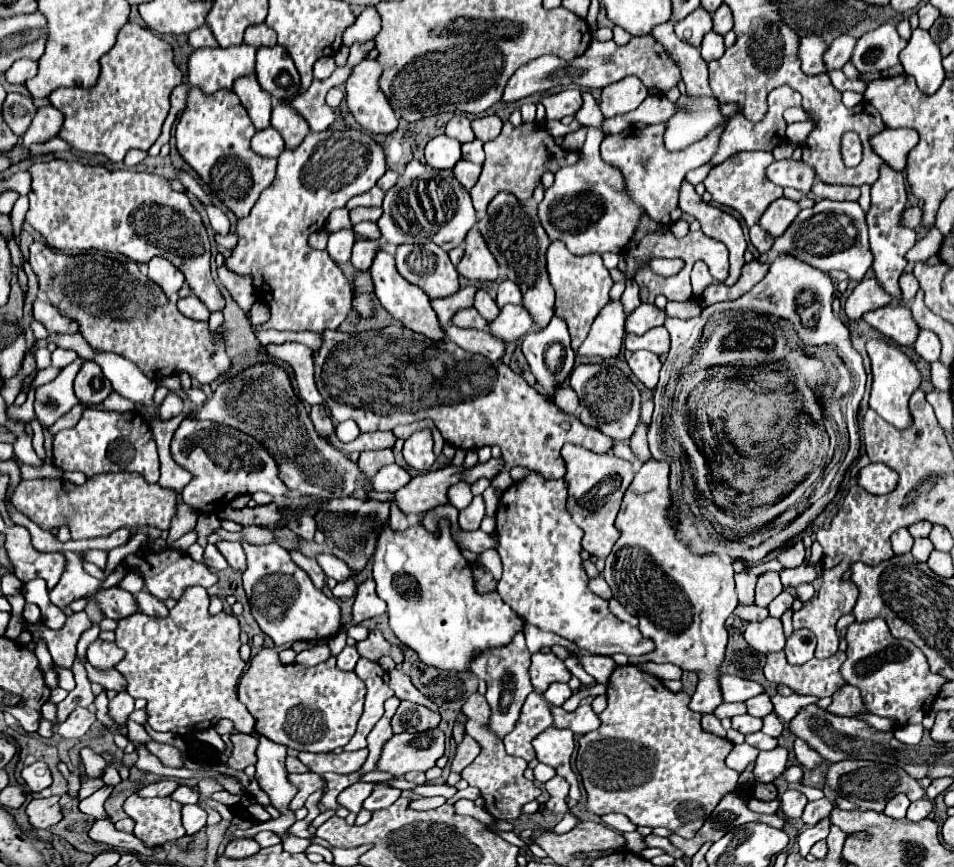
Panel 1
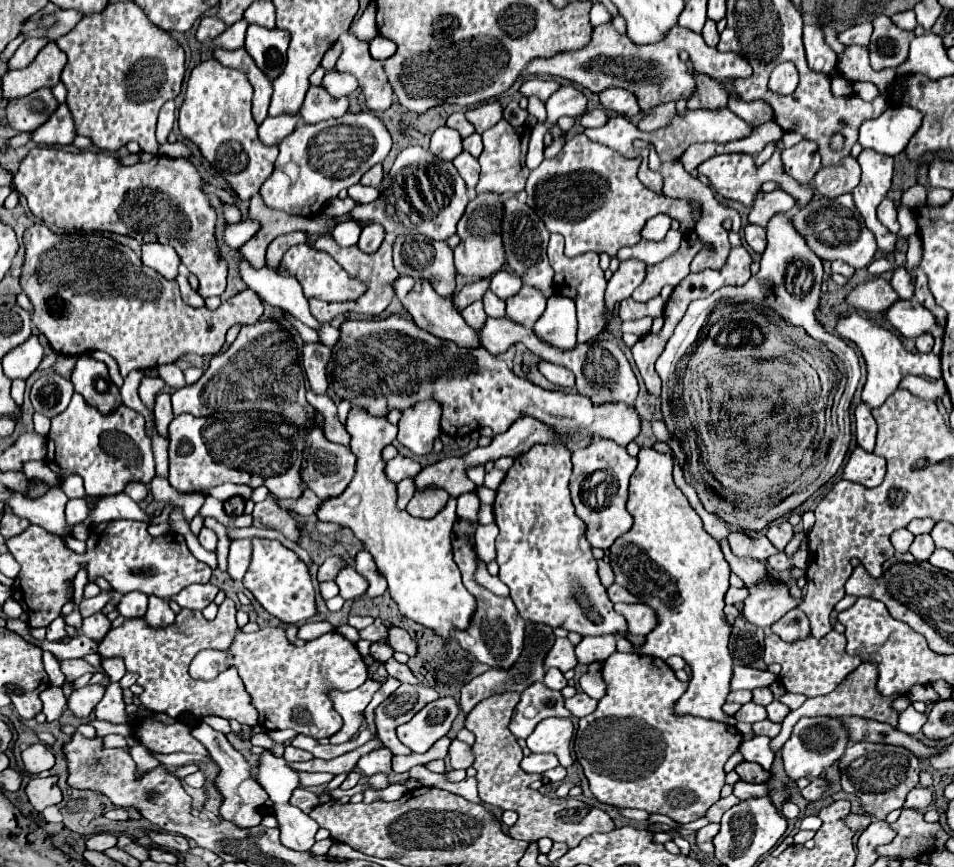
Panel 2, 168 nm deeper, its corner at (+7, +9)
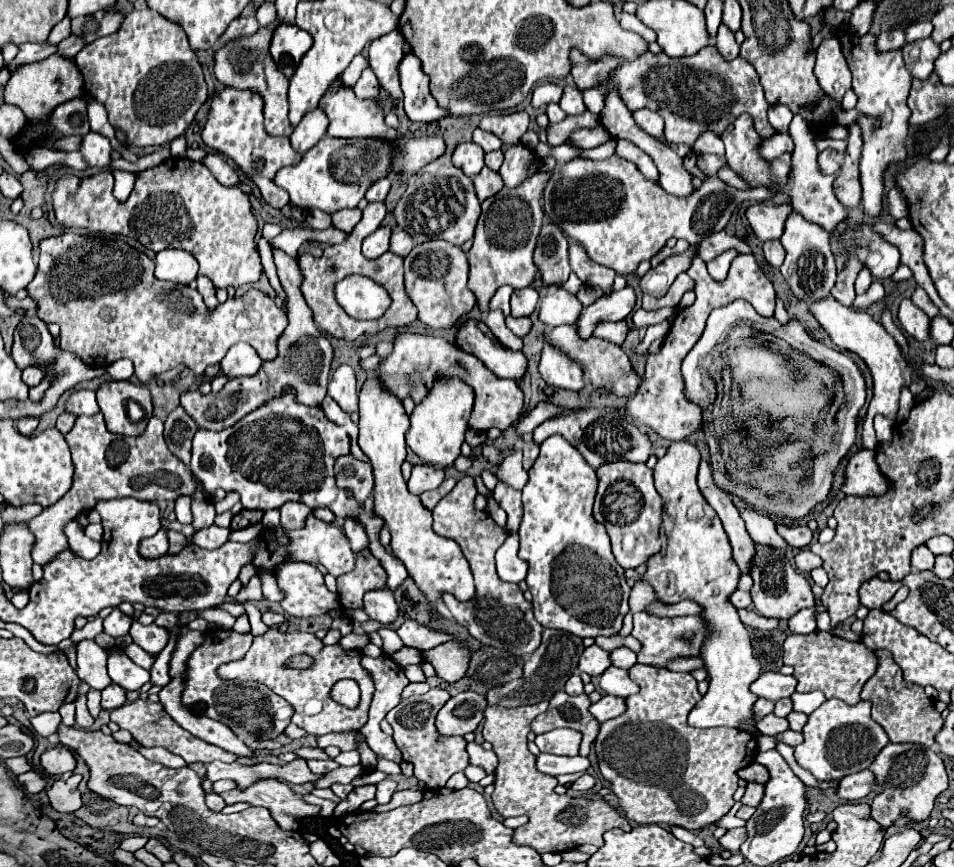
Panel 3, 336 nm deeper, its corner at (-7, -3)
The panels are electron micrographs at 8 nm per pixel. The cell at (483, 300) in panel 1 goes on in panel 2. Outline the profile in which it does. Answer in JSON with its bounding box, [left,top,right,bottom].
[482,290,506,318]

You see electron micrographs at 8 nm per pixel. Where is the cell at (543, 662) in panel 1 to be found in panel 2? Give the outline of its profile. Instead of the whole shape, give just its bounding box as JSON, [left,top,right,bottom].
[544,638,576,672]

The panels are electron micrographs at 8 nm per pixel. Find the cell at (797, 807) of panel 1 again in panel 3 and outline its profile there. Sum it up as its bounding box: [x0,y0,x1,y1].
[794,700,890,782]

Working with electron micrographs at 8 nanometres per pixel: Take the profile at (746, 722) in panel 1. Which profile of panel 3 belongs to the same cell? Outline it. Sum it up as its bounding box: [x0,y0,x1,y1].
[756,714,788,736]

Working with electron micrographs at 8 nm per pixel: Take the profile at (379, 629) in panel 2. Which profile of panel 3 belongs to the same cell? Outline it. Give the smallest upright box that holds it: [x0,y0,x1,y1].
[396,618,452,652]

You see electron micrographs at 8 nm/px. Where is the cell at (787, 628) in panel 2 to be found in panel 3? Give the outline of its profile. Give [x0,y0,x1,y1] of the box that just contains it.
[788,608,816,634]

